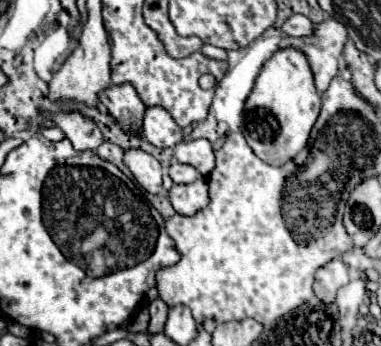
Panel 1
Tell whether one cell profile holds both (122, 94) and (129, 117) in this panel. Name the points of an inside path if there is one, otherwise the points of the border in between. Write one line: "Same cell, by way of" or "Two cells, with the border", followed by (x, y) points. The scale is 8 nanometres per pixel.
Same cell, by way of (134, 113)

